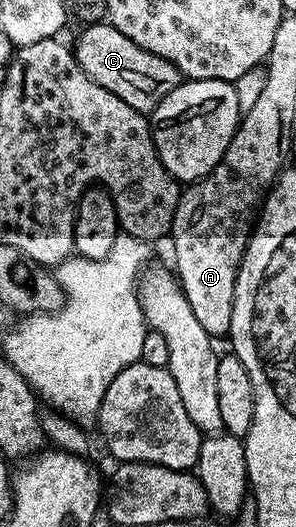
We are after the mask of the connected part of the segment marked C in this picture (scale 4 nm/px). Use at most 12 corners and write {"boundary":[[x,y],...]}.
{"boundary":[[109,21],[83,26],[80,69],[143,113],[182,72]]}

